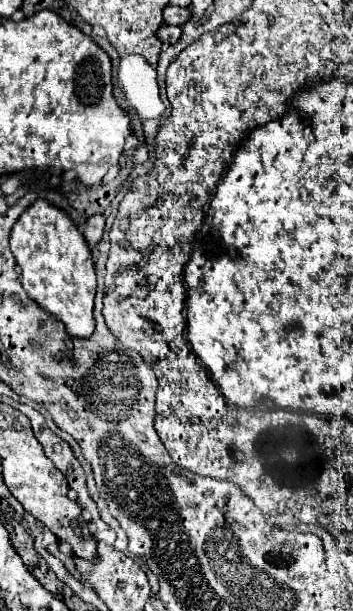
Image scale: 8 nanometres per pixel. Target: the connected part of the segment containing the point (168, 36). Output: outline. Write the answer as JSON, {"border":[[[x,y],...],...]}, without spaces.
{"border":[[[162,25],[162,27],[160,27],[160,33],[158,33],[158,37],[160,37],[160,41],[164,41],[166,45],[170,45],[170,43],[176,43],[176,41],[180,39],[180,33],[182,33],[182,29],[180,29],[180,27]]]}

